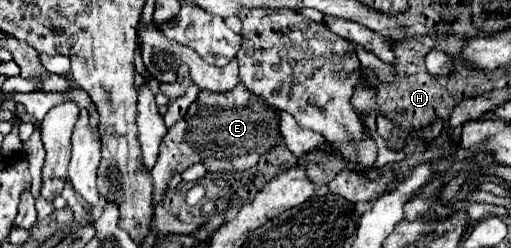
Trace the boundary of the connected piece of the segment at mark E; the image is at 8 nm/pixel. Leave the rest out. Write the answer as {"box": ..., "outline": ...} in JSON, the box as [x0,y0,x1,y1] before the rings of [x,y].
{"box":[152,83,280,201],"outline":[[[242,83],[226,93],[200,91],[198,99],[190,105],[186,117],[168,129],[160,145],[160,157],[152,167],[154,201],[164,197],[166,185],[176,171],[184,171],[194,163],[202,163],[208,171],[244,171],[256,165],[256,161],[280,143],[276,133],[276,117],[268,113],[270,105],[258,101]]]}

